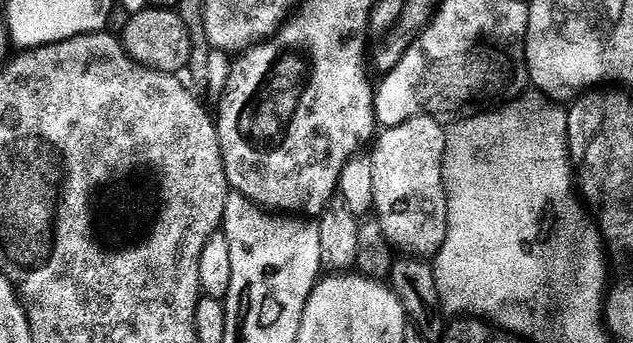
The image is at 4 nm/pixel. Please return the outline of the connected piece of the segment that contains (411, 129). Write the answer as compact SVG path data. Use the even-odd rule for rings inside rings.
M434 116L410 118L404 124L383 129L372 147L373 213L391 247L400 246L404 249L401 251L426 256L437 255L446 238L446 180L442 176L442 162L446 159L448 134L438 122L441 121Z

